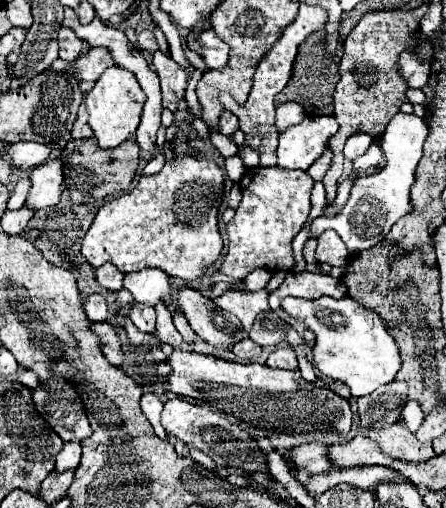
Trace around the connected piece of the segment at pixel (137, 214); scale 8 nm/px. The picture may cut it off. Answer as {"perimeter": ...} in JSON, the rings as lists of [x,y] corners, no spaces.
{"perimeter":[[[177,133],[173,141],[179,145],[177,161],[165,163],[157,175],[141,177],[133,191],[107,201],[99,209],[81,241],[81,253],[93,267],[113,263],[123,273],[153,267],[195,281],[219,259],[223,239],[217,227],[217,211],[227,173],[215,161],[195,159],[187,133]]]}

